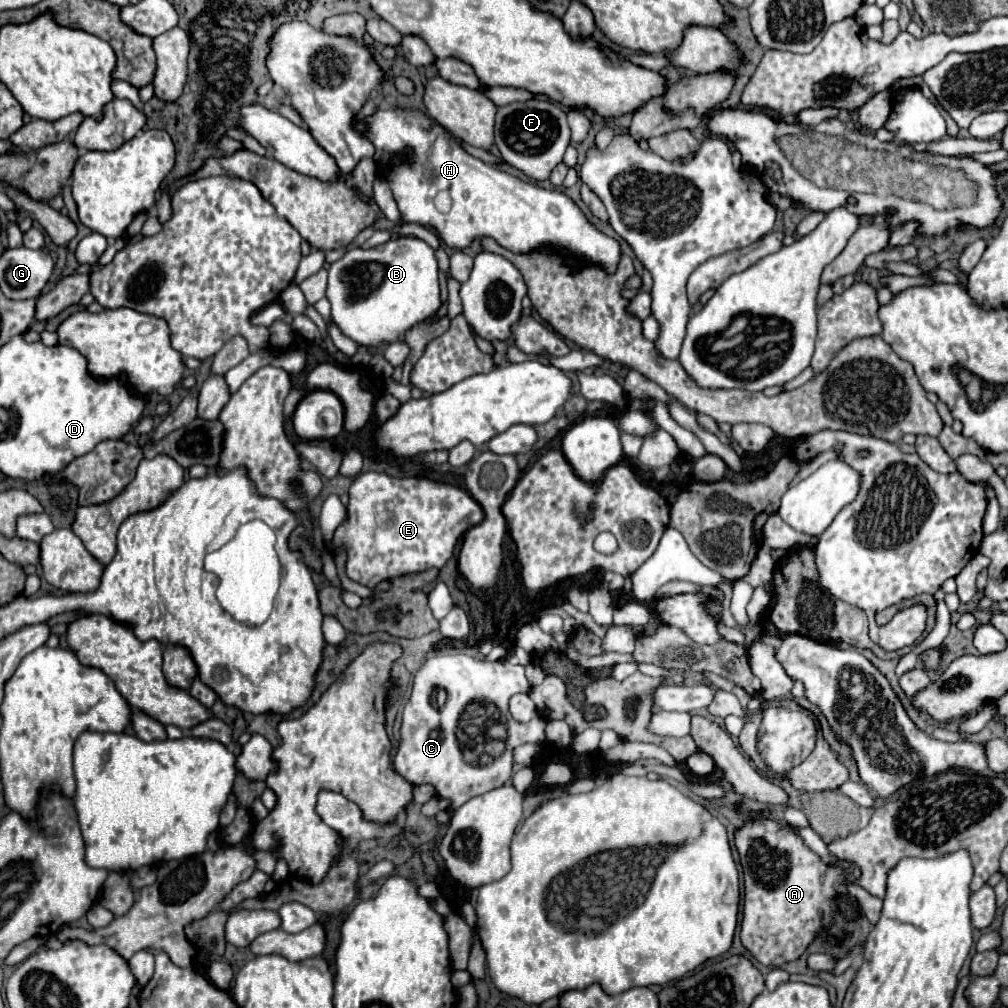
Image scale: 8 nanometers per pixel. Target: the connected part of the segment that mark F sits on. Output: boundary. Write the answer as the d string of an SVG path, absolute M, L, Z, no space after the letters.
M533 98L499 108L495 120L495 146L499 148L503 160L525 172L529 178L547 180L551 170L563 160L565 148L569 146L569 126L565 110L549 100Z

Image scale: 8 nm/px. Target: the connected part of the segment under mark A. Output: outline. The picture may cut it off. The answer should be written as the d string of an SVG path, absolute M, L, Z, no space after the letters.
M767 818L747 822L741 830L737 830L735 844L741 856L743 884L745 884L741 942L761 964L779 968L785 962L797 960L815 938L815 932L823 928L823 924L831 924L831 914L837 910L835 904L837 892L833 886L853 882L853 878L837 866L827 866L817 854L813 854L803 844L803 840L791 828L783 828Z

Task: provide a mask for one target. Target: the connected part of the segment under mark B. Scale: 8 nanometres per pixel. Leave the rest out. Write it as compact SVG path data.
M409 236L391 238L371 250L353 248L331 264L327 298L331 302L331 318L345 336L369 348L393 344L441 306L435 252L427 242Z

